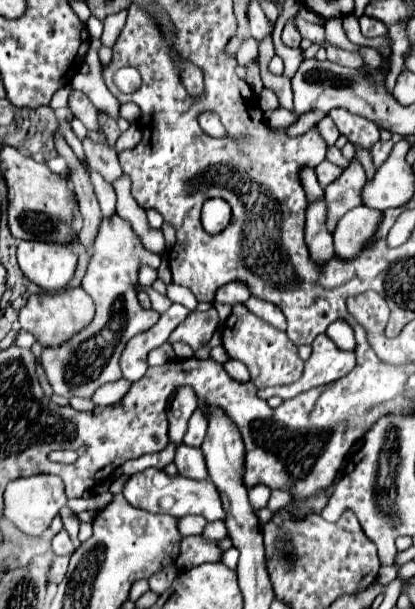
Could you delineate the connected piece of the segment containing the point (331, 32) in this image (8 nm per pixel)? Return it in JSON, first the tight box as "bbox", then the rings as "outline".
{"bbox":[324,17,360,51],"outline":[[[342,17],[329,19],[325,22],[324,28],[326,41],[348,51],[358,51],[360,46],[349,41],[343,30],[342,22]]]}

